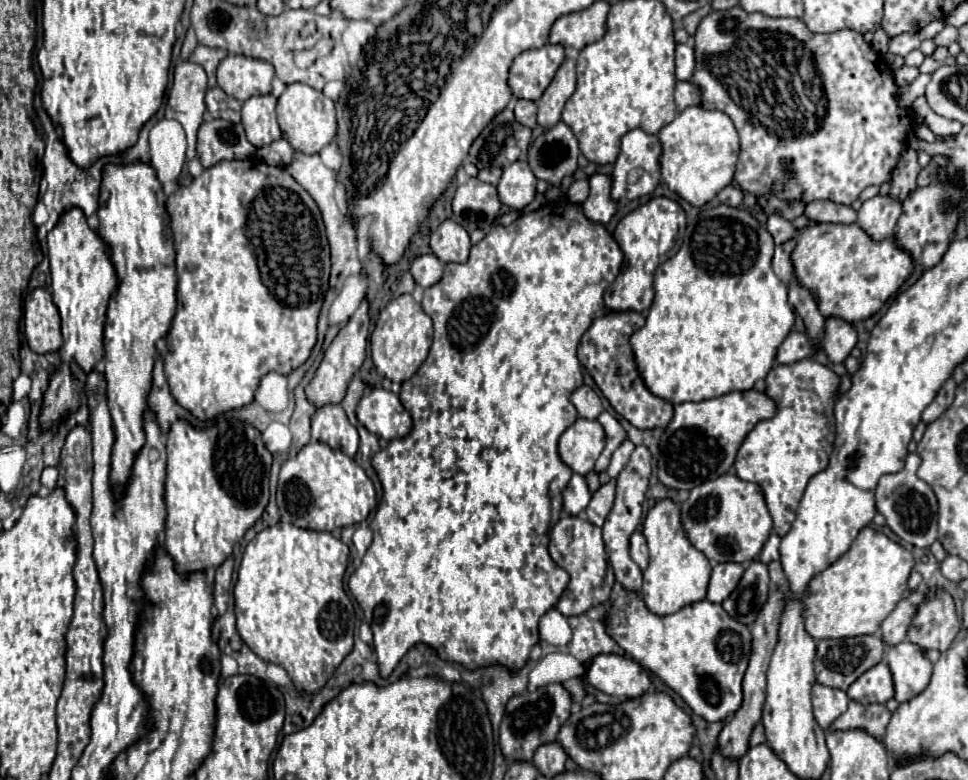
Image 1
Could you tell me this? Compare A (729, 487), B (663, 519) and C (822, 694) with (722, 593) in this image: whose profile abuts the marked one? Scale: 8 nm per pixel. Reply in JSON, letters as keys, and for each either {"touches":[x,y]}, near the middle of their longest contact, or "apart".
{"A":{"touches":[728,561]},"B":{"touches":[708,582]},"C":"apart"}

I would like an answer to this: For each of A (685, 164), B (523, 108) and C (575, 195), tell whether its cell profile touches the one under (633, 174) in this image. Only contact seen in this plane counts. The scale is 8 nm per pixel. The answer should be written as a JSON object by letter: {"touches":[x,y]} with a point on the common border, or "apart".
{"A":{"touches":[660,156]},"B":"apart","C":"apart"}

